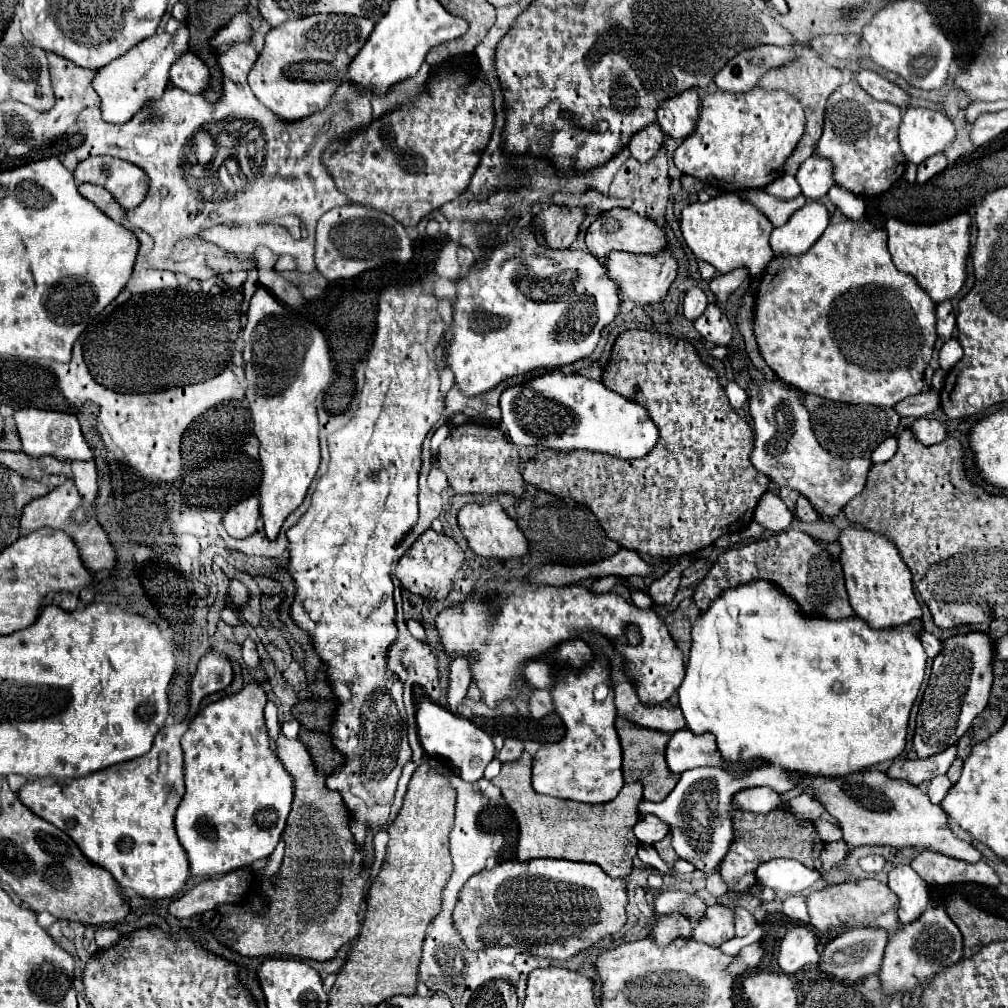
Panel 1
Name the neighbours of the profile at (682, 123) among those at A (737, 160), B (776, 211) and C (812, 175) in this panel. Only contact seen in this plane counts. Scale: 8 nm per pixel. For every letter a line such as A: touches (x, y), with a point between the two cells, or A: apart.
A: touches (696, 122)
B: apart
C: apart

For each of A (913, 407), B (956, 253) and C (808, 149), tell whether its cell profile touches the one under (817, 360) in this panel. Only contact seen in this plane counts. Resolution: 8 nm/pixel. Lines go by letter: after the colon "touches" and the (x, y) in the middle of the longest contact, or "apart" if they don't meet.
A: touches (907, 397)
B: touches (905, 272)
C: apart

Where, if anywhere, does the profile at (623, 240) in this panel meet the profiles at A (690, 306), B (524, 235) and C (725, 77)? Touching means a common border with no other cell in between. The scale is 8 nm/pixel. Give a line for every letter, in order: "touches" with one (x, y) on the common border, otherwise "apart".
A: apart
B: touches (594, 256)
C: apart

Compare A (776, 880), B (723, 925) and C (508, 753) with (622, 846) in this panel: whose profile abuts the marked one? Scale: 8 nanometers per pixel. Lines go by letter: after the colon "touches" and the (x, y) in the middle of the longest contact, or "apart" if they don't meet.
A: apart
B: apart
C: touches (513, 760)

